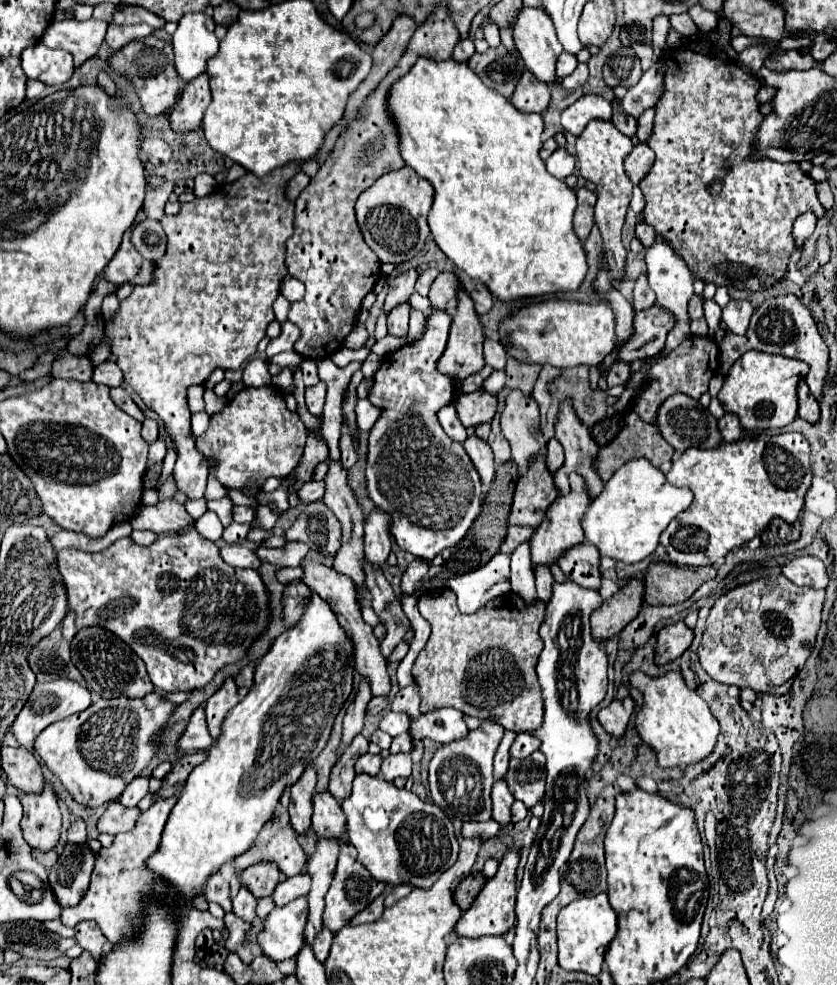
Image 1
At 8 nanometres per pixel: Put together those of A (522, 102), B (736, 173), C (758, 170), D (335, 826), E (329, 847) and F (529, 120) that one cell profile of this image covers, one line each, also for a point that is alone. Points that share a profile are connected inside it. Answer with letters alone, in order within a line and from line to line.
A
B C
D
E
F

